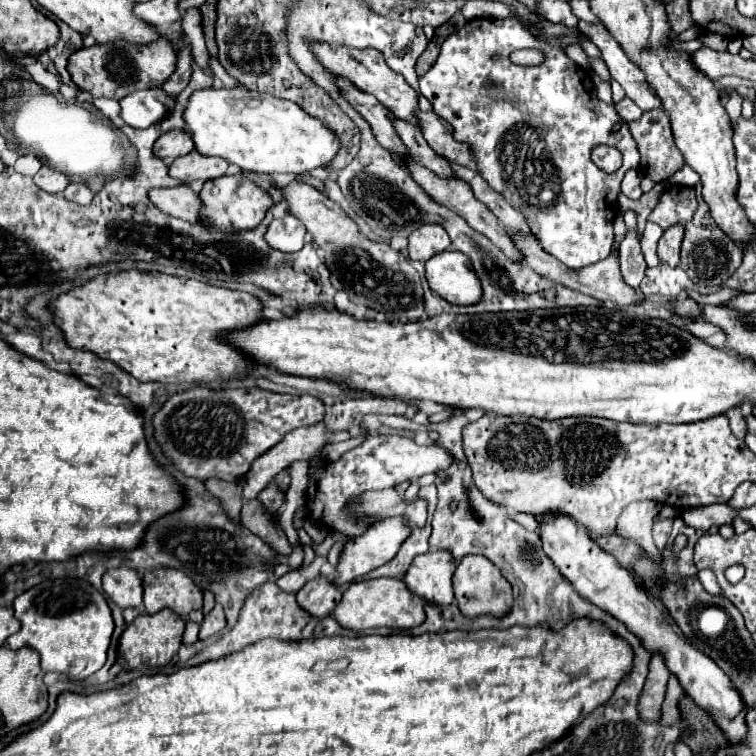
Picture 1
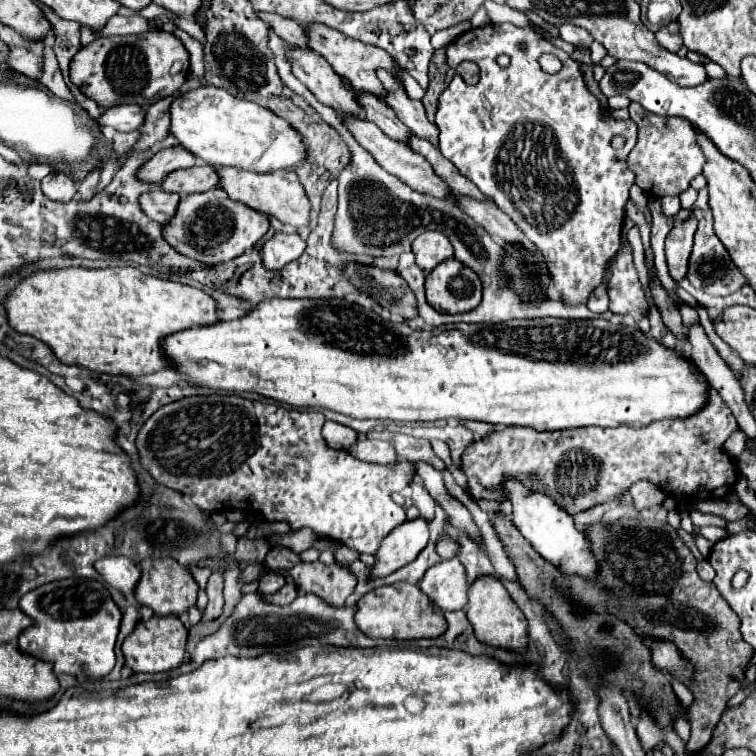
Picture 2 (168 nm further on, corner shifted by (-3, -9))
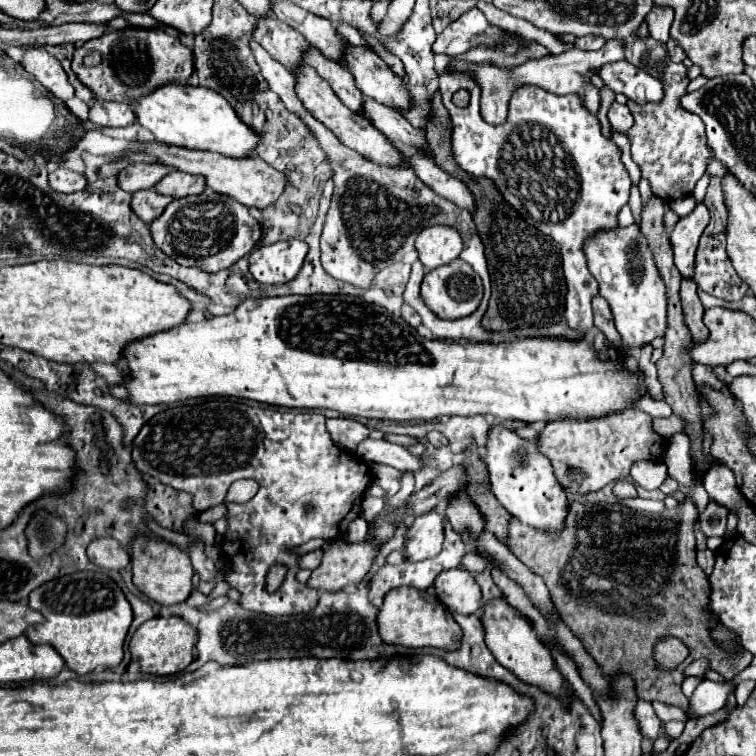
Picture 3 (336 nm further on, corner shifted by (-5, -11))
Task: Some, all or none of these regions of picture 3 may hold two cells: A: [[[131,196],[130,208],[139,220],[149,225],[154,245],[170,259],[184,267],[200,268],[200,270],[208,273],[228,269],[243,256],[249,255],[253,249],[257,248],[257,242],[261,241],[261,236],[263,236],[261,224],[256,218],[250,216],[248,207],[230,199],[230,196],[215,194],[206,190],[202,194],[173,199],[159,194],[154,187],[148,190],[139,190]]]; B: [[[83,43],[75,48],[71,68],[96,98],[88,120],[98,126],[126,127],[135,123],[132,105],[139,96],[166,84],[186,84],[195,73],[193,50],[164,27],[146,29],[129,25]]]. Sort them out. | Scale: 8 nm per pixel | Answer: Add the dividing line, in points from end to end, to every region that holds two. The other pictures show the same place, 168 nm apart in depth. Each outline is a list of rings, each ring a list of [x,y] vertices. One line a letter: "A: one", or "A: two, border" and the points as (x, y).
A: two, border (172, 198), (161, 213), (148, 224)
B: two, border (96, 99), (112, 100), (131, 106)

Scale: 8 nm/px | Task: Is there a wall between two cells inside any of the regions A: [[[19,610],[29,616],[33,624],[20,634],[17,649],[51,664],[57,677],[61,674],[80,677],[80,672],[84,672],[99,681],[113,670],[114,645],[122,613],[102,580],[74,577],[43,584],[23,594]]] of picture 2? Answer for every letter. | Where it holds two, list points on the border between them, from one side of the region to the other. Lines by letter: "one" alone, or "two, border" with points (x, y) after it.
A: one

